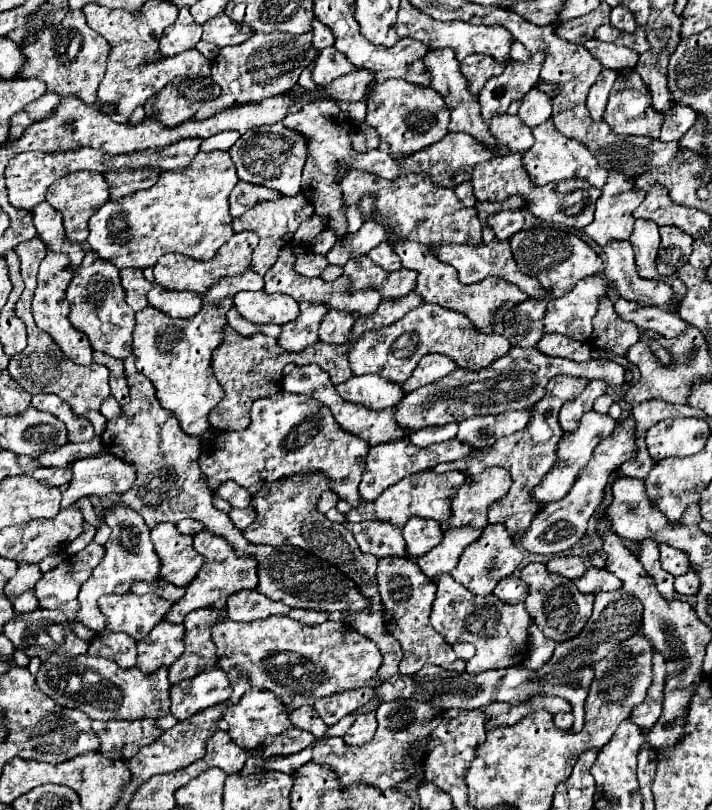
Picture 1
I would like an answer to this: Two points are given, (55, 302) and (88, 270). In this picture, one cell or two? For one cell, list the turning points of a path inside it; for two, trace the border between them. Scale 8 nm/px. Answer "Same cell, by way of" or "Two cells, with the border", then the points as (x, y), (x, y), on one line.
Two cells, with the border (74, 270), (73, 278), (69, 288), (66, 290), (66, 298), (70, 305), (69, 321), (75, 329), (85, 333), (94, 351)

